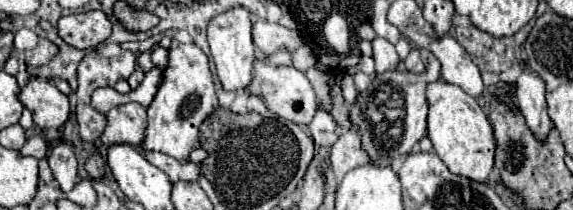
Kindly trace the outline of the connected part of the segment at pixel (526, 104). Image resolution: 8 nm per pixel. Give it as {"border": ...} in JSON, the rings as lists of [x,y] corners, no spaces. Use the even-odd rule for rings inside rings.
{"border":[[[524,67],[522,75],[516,81],[516,105],[526,117],[528,127],[540,139],[544,139],[552,127],[552,121],[546,113],[546,83],[532,69]]]}

